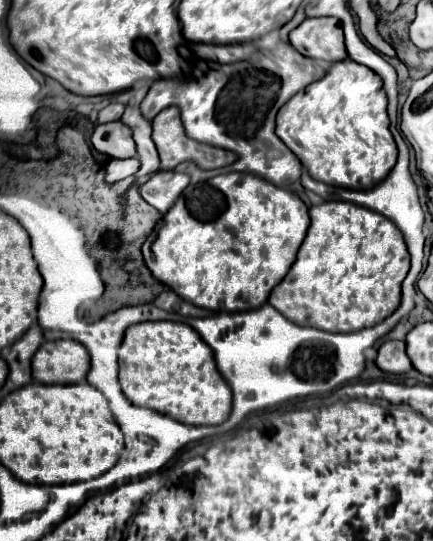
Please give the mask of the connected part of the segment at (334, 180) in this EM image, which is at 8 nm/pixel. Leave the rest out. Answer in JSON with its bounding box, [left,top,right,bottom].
[276,58,396,190]

